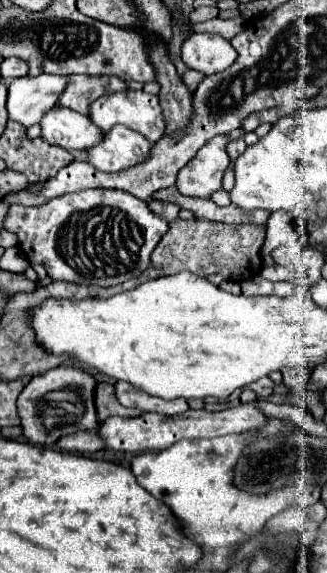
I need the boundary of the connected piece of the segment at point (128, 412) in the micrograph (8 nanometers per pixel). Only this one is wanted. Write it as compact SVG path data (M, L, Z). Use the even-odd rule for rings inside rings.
M99 383L95 387L95 407L97 407L97 417L99 421L105 421L111 415L119 415L119 417L137 417L143 411L137 409L127 409L121 407L113 395L113 385L111 383Z

